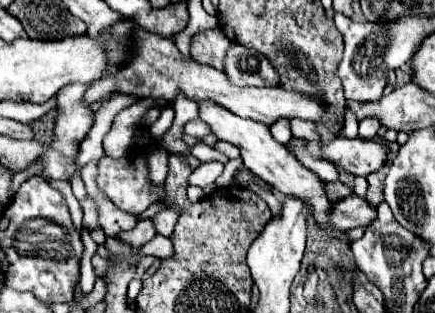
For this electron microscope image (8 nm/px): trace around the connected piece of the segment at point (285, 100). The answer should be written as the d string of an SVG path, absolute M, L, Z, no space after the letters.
M143 30L137 32L137 44L135 44L131 62L127 62L115 76L107 76L99 82L93 82L87 88L83 101L87 105L91 105L95 100L109 98L115 92L135 94L139 98L167 100L167 102L175 102L175 98L179 94L187 96L193 102L211 100L241 118L251 118L251 120L263 122L267 126L271 126L281 116L317 122L325 114L325 106L317 96L287 92L283 88L237 88L227 80L227 76L223 72L219 72L211 66L199 64L191 58L185 58L177 50L177 46L171 38L159 38L159 36L147 34Z

